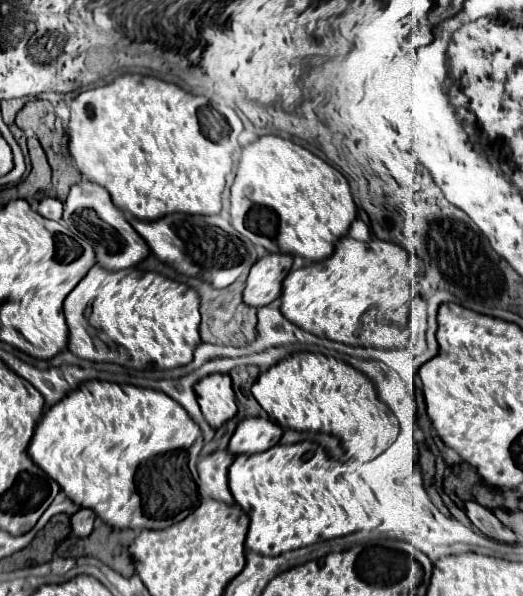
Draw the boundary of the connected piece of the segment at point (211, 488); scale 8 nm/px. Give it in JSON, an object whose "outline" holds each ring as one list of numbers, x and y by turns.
{"outline":[[215,451,209,457,201,457,197,469,199,469,199,493,203,497,235,505,235,499,227,487,227,467,231,467,233,461,235,457,229,451]]}

